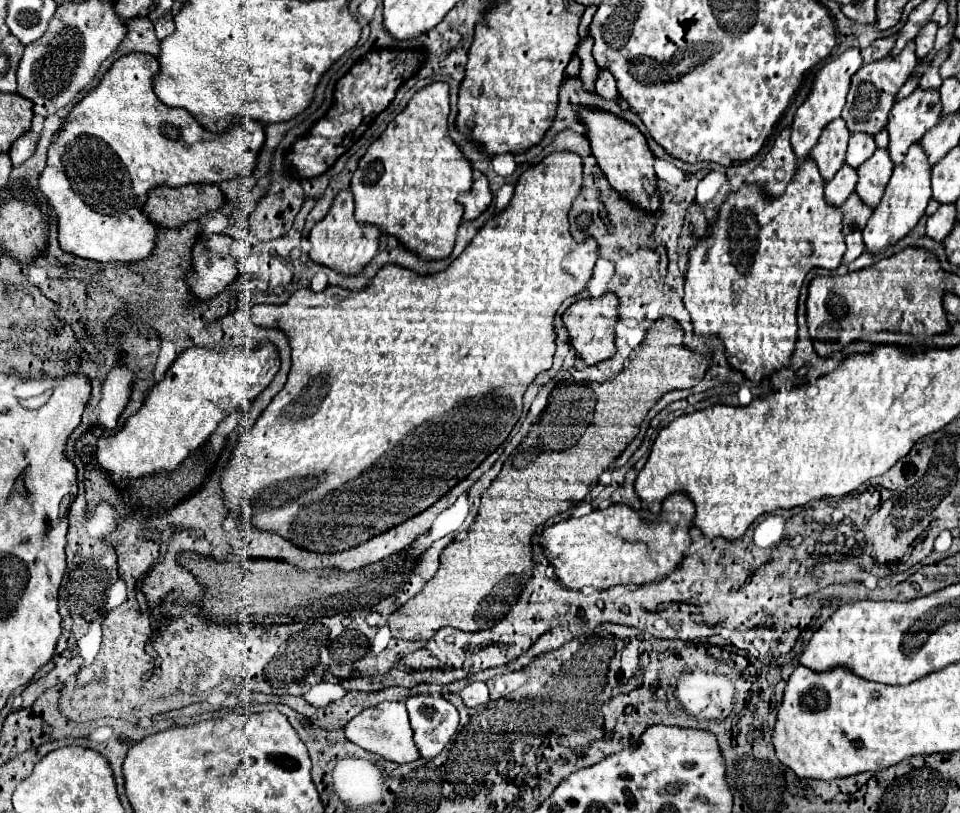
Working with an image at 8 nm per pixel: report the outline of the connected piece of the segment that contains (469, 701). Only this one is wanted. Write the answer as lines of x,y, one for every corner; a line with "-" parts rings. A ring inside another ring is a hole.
471,682
471,684
467,684
461,690
461,698
463,698
463,704
469,706
469,708
477,708
477,706
489,702
487,684
485,682

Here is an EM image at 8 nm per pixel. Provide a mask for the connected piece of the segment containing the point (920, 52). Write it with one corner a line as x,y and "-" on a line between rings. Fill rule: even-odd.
931,22
931,24
927,24
927,26
921,30
921,34
915,38
917,58
925,58
927,54
933,52
933,44
935,44
937,30
939,30
939,24
937,24
937,22

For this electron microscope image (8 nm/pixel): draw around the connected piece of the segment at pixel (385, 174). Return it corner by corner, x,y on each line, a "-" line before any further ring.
433,82
413,94
409,104
385,132
367,148
365,156
351,180
351,192
355,194
355,218
357,222
371,222
381,228
381,232
395,236
401,244
419,252
425,260
445,258
451,254
455,244
457,226
463,218
463,206
457,202
459,194
471,190
473,170
471,162
465,158
459,144
449,136
449,84

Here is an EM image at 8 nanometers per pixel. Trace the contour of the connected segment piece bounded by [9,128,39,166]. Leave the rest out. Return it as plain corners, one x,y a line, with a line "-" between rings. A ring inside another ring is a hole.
27,130
21,138
17,138
9,150
9,156
11,156
11,162
13,166
25,162
27,158
31,158
31,154
35,152
35,146
37,146
37,140
39,140
39,132
37,130

